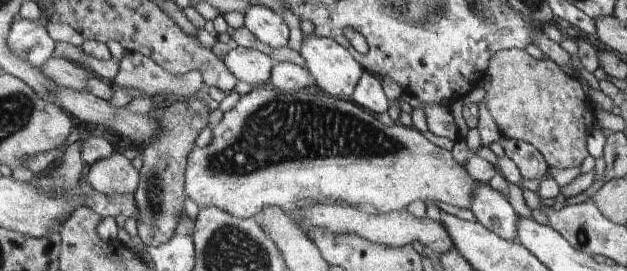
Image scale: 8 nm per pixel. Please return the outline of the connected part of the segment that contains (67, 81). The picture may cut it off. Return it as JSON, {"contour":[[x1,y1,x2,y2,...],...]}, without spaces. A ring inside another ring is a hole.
{"contour":[[53,56,42,66,44,76,49,78,58,88,86,91,89,74,92,74,84,66,80,66,73,60,58,59]]}

